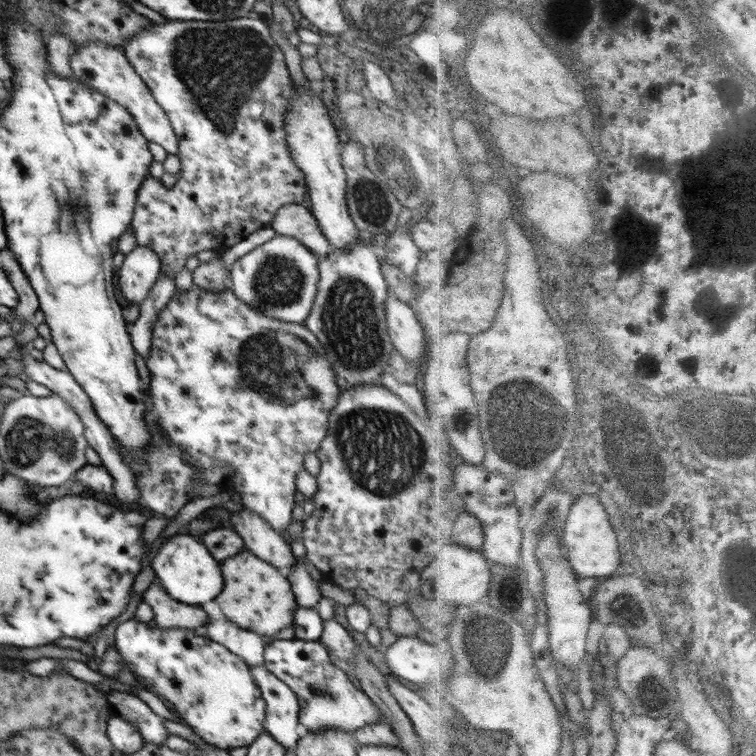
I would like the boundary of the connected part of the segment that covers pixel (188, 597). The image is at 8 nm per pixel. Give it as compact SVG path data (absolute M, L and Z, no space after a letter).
M177 530L161 535L159 539L161 538L165 543L153 558L152 566L155 570L156 581L162 584L163 589L174 600L201 606L222 592L224 580L220 572L220 562L210 556L205 544L190 538L190 532L181 533Z

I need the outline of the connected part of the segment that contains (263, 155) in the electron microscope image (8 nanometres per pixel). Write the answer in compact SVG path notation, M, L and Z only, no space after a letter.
M242 17L227 21L174 21L168 23L151 24L149 28L141 30L138 34L131 36L122 46L122 51L130 64L135 68L138 76L146 83L152 91L152 96L156 103L160 105L167 114L171 122L173 131L178 137L178 156L181 160L181 173L176 184L170 189L166 189L161 180L149 174L140 185L137 192L136 206L133 210L131 226L134 229L137 245L144 245L151 248L161 258L162 273L172 277L182 270L187 258L202 252L202 250L223 250L246 240L246 236L270 226L273 222L277 210L287 204L301 204L306 194L307 186L302 171L290 156L290 151L286 146L286 133L284 130L284 119L287 106L294 98L294 85L288 73L288 67L284 62L284 55L280 47L276 45L269 31L269 25L261 19Z

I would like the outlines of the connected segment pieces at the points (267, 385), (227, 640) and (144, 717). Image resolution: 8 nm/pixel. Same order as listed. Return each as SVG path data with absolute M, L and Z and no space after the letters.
M194 285L186 292L176 292L172 300L166 304L166 308L158 314L158 320L152 326L152 346L150 356L146 360L146 367L150 371L151 378L149 392L144 392L143 398L146 407L145 421L150 429L150 435L154 438L145 444L143 455L140 456L133 455L125 449L124 445L115 442L123 461L134 471L136 486L141 494L140 502L151 510L165 514L166 517L176 516L191 501L191 498L195 498L197 492L194 484L206 482L210 486L233 489L240 495L244 507L259 514L282 535L282 531L291 524L292 509L296 502L295 480L297 474L305 469L304 455L308 452L316 452L321 447L322 440L329 432L329 413L336 406L342 391L337 383L337 374L332 370L332 364L323 357L323 346L318 337L307 330L304 324L282 322L266 316L264 312L244 304L231 290L208 292Z
M211 617L207 620L203 633L210 640L225 646L232 654L241 656L248 666L262 665L265 659L265 644L274 640L270 636L262 638L259 634L242 630L228 620L216 620Z
M111 691L108 702L114 714L133 724L145 742L162 745L169 736L162 717L154 713L146 702L127 691Z

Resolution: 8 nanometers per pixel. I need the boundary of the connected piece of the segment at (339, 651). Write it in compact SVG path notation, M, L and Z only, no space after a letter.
M334 618L324 620L320 642L327 646L329 656L334 656L336 660L344 660L349 665L353 662L357 644Z

